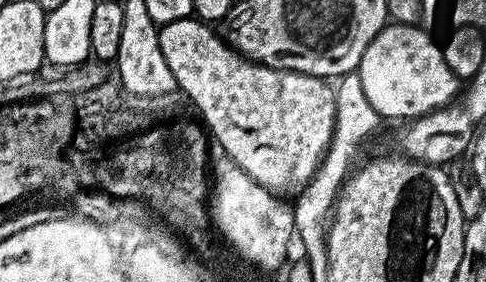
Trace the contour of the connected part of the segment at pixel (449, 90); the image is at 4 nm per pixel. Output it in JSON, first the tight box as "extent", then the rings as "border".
{"extent":[358,23,462,118],"border":[[[389,23],[374,35],[370,47],[366,47],[358,70],[360,82],[364,97],[370,99],[370,107],[374,107],[381,118],[425,117],[457,100],[462,89],[461,78],[446,67],[441,42],[435,41],[427,32],[431,33],[419,24]]]}

